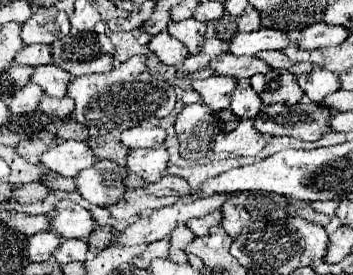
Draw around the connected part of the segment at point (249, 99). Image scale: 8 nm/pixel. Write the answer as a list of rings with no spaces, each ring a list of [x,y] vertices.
[[[240,79],[236,91],[232,93],[232,103],[230,111],[236,113],[240,119],[256,119],[262,111],[264,103],[260,95],[250,87],[250,79]]]

